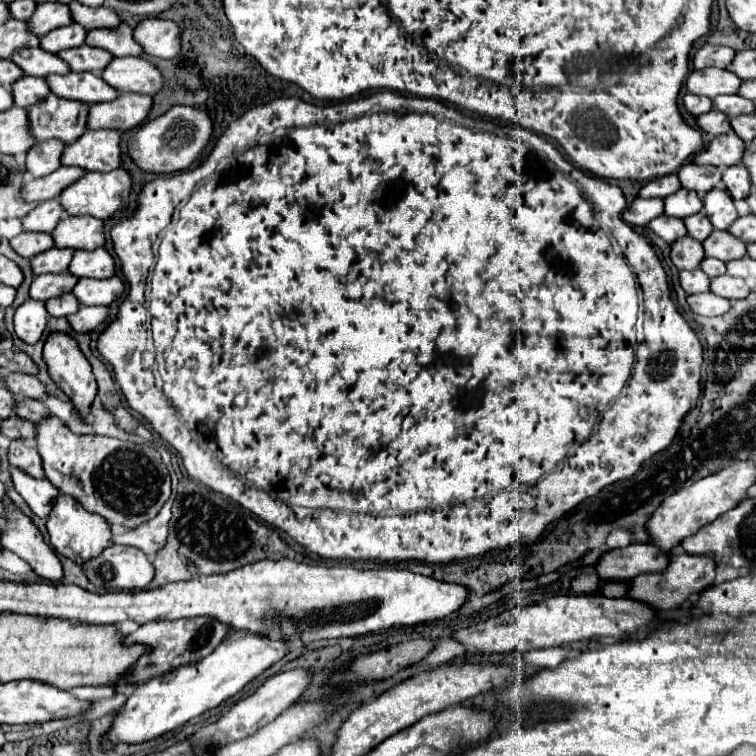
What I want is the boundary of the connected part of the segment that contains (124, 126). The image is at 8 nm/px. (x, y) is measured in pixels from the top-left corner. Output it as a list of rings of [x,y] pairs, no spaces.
[[[119,94],[113,102],[93,104],[89,108],[89,128],[131,130],[139,126],[151,112],[153,98],[149,94]]]

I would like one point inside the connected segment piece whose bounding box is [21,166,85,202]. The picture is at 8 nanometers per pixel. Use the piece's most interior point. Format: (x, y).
(39, 189)

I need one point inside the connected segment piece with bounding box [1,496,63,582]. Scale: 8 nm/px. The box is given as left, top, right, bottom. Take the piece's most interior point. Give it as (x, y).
(20, 535)

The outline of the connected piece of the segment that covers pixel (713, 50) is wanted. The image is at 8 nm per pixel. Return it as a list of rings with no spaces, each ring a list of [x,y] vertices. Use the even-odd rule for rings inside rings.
[[[705,44],[697,50],[695,54],[695,62],[693,66],[697,70],[701,68],[709,68],[709,66],[717,66],[717,68],[727,68],[729,62],[733,62],[735,58],[735,50],[729,46],[715,46],[715,44]]]

